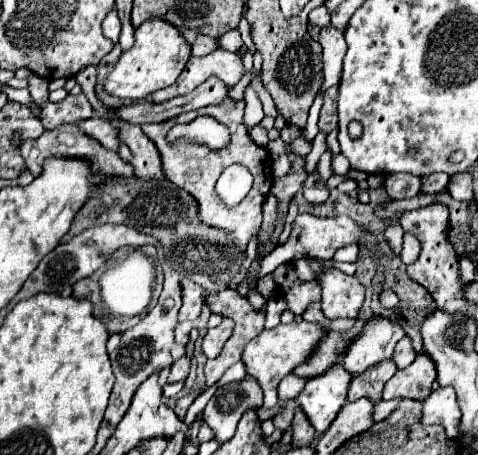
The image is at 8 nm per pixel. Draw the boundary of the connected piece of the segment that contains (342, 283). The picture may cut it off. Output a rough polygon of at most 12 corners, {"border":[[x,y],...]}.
{"border":[[328,269],[320,279],[328,319],[356,319],[364,285]]}

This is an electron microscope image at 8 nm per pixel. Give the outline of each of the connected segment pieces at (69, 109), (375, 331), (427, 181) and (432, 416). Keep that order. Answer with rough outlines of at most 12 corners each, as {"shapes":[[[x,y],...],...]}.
{"shapes":[[[68,95],[38,105],[44,129],[76,125],[94,115],[88,99]],[[384,317],[370,319],[344,355],[360,375],[390,359],[404,331]],[[446,173],[422,179],[420,195],[432,195],[448,185]],[[452,387],[424,399],[424,425],[460,435],[460,407]]]}

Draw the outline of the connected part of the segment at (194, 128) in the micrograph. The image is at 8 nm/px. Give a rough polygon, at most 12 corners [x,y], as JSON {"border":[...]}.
{"border":[[196,117],[176,125],[168,141],[188,141],[222,149],[228,145],[228,129],[216,119]]}

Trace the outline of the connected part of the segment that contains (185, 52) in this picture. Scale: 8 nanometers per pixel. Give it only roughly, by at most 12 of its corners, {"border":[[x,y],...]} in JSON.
{"border":[[162,19],[134,31],[104,81],[140,101],[176,83],[190,45]]}

